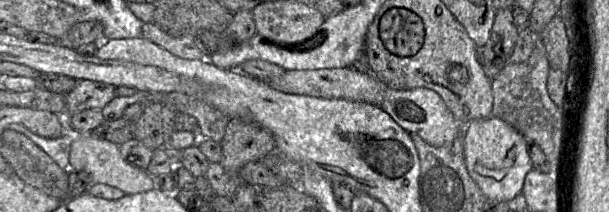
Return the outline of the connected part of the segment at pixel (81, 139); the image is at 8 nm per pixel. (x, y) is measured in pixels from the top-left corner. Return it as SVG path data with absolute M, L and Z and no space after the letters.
M93 134L77 135L70 148L69 171L84 171L91 176L91 186L107 184L120 189L125 195L147 192L155 189L154 178L146 171L127 163L121 156L119 146Z

